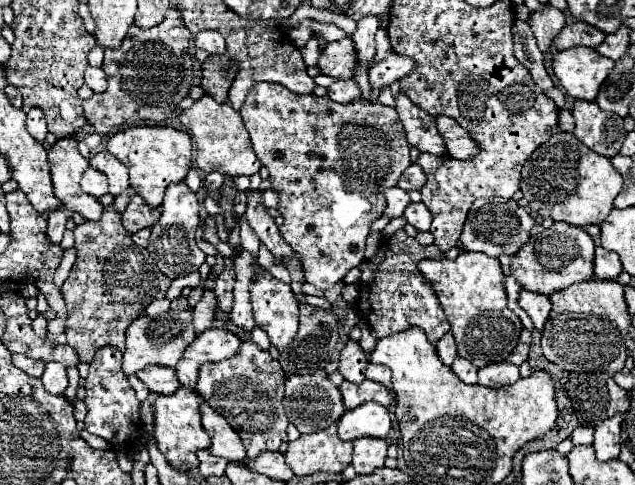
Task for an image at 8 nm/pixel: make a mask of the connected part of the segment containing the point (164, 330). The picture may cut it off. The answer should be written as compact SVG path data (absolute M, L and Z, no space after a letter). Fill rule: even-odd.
M199 283L191 295L189 295L189 309L187 311L169 311L159 317L147 317L141 315L137 317L129 329L127 329L127 349L123 353L123 373L133 375L145 365L163 365L163 367L175 367L177 361L181 359L183 351L187 345L197 337L195 327L193 327L193 307L201 301L203 297L203 283Z

